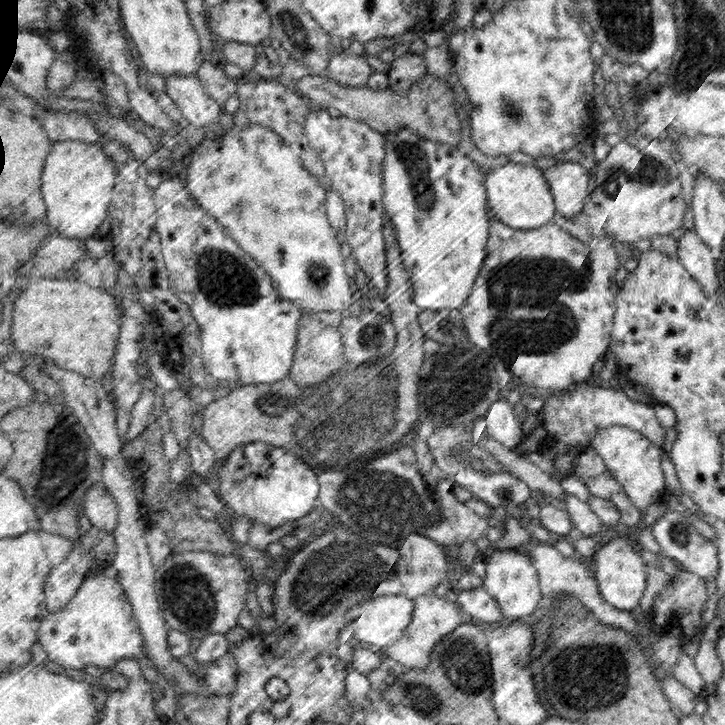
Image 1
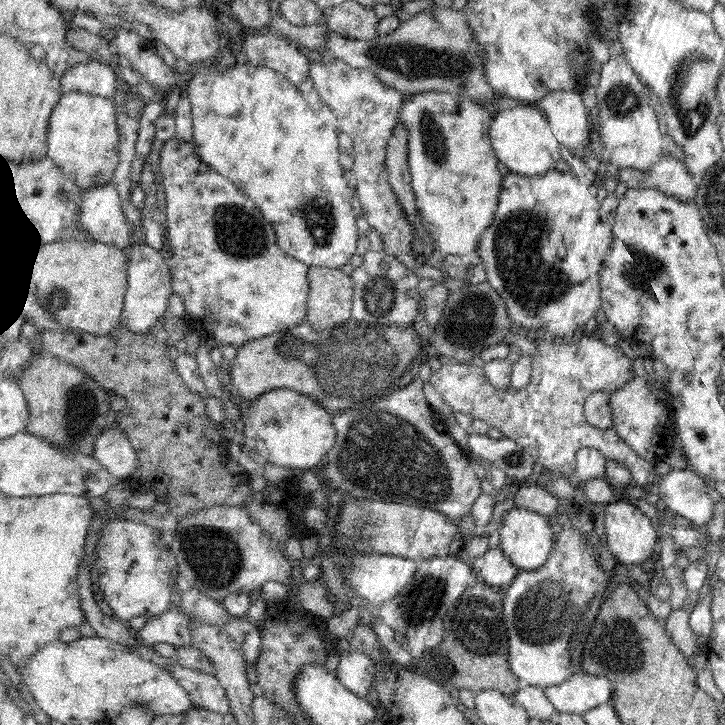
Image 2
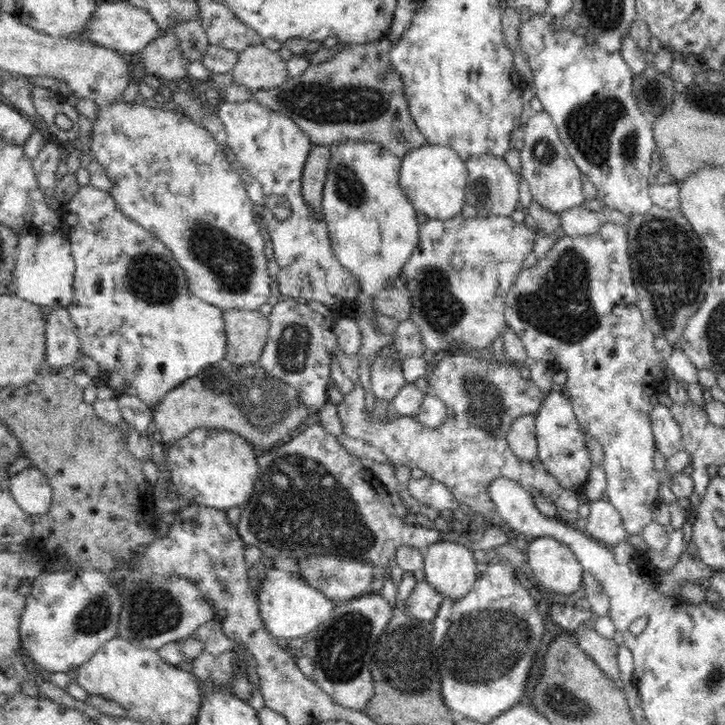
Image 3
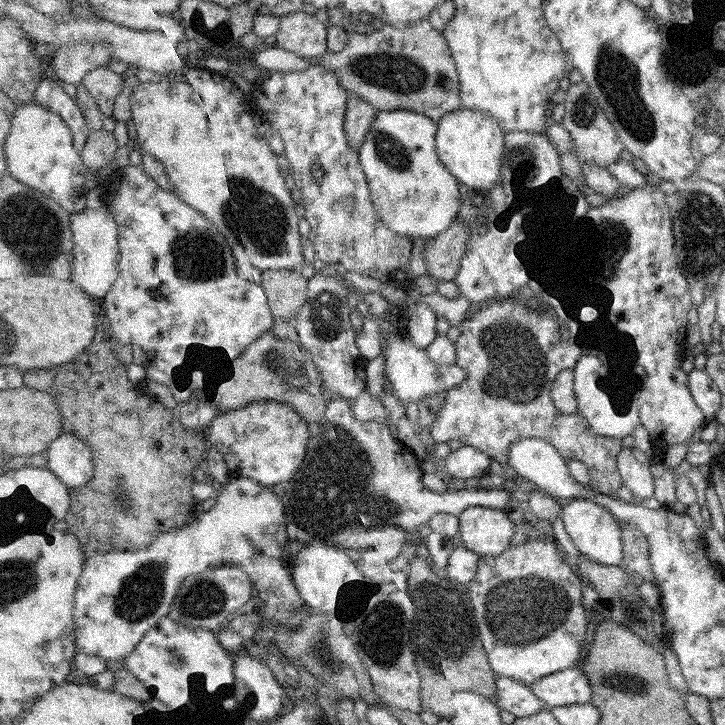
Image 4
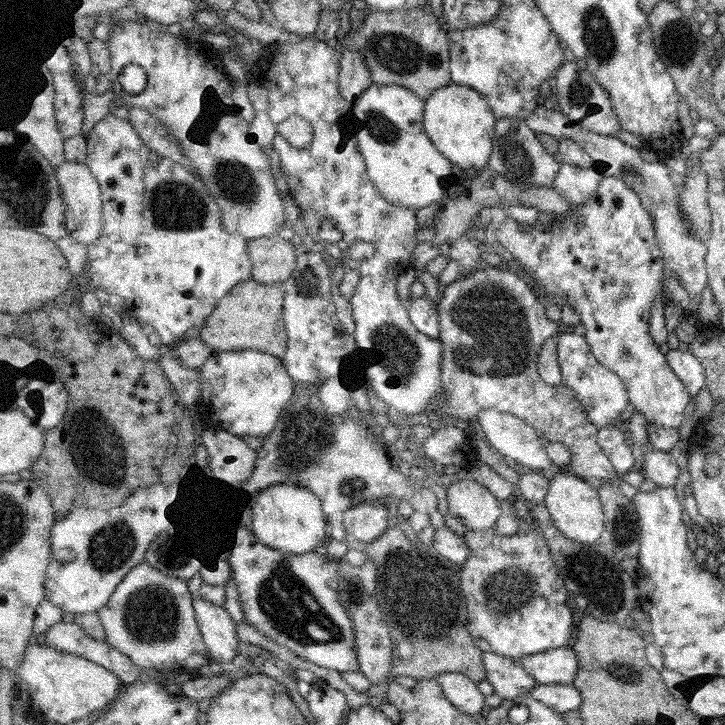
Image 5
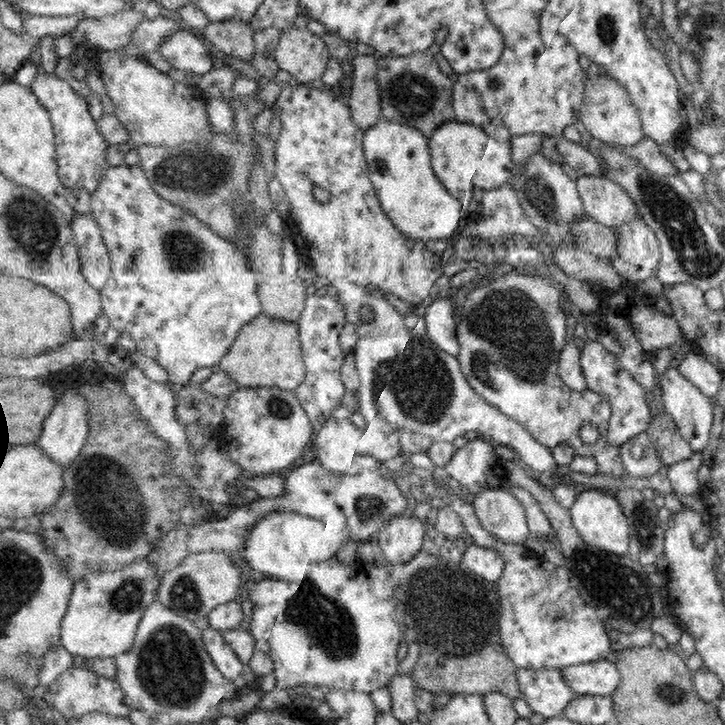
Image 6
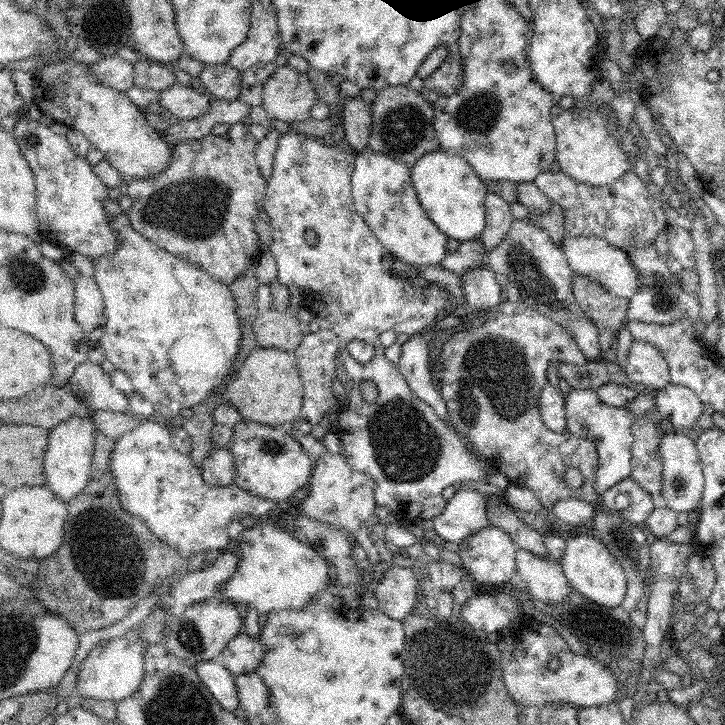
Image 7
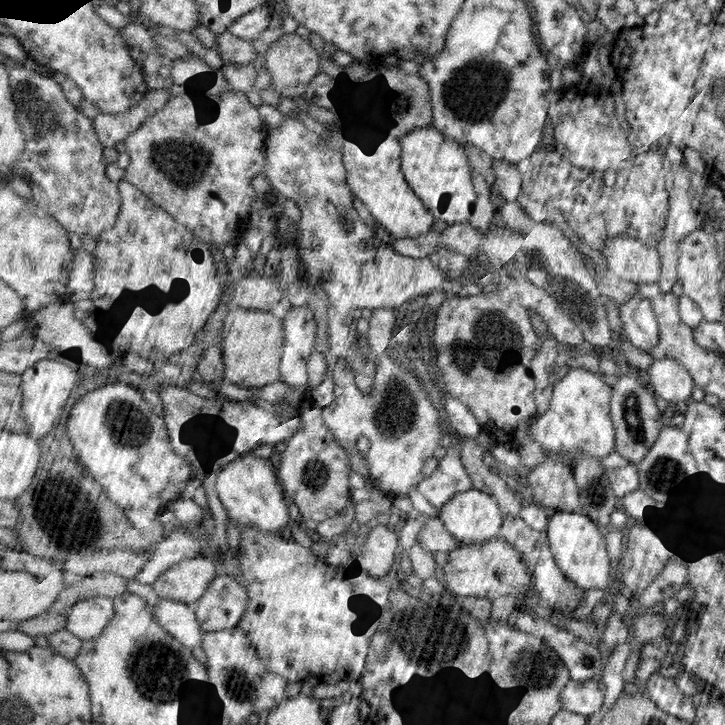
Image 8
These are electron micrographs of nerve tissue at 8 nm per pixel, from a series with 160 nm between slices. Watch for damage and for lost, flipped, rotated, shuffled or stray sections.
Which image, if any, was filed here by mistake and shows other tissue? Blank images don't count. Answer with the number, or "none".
none

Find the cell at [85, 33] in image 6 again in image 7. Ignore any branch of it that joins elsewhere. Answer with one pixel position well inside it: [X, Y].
[113, 71]

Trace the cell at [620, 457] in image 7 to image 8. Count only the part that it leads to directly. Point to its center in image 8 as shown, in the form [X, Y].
[581, 425]

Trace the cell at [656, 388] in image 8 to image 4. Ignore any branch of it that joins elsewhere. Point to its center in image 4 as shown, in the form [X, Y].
[707, 398]

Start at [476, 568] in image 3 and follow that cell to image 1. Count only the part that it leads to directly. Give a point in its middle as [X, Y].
[512, 578]

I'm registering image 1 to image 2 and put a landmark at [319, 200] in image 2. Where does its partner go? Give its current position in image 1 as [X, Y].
[309, 249]

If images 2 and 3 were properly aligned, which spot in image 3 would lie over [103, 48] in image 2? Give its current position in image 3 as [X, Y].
[14, 101]

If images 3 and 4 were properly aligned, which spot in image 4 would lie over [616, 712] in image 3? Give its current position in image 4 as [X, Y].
[652, 680]

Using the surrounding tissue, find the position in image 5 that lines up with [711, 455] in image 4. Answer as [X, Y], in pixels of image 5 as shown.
[695, 440]

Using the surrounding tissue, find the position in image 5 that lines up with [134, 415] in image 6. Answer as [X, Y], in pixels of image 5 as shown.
[120, 368]

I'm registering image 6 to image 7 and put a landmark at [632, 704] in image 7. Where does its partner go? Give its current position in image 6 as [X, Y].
[634, 658]

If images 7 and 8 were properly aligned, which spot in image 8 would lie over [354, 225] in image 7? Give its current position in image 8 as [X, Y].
[341, 200]

